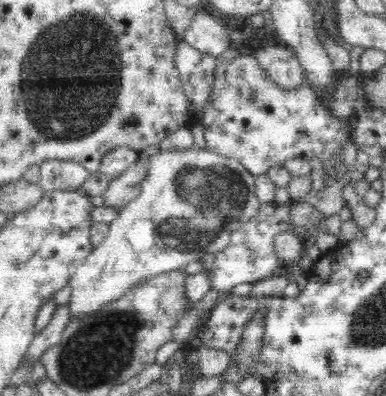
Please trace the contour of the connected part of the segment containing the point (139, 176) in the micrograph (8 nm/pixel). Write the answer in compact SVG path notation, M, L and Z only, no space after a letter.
M138 158L138 162L136 162L136 164L129 166L129 168L122 172L120 176L112 178L108 188L101 195L103 198L103 206L106 208L115 208L116 210L121 211L126 204L128 204L131 200L134 200L135 197L139 195L141 182L146 178L146 173L146 162Z

